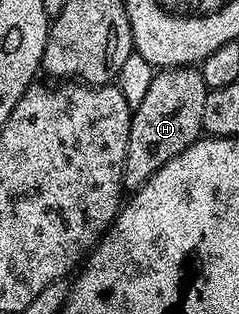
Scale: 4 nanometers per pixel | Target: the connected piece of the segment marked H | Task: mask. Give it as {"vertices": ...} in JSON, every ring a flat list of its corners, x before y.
{"vertices":[[175,67,155,72,144,100,133,106,130,114,130,134,126,165,122,168,122,183,127,190,136,191,168,159,176,159,193,141,203,136,202,116,208,92,201,72,194,67]]}

